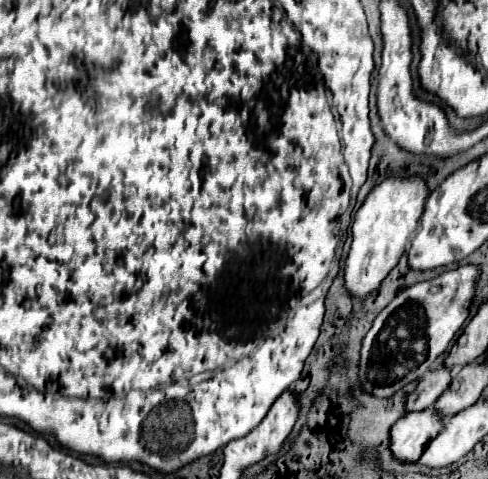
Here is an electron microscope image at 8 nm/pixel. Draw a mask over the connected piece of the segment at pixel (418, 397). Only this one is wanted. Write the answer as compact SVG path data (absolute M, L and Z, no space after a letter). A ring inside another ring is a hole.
M439 366L437 370L429 370L419 380L417 388L407 396L405 414L429 410L435 404L435 400L439 398L439 394L445 390L445 386L449 386L449 382L451 382L451 372L447 368Z

